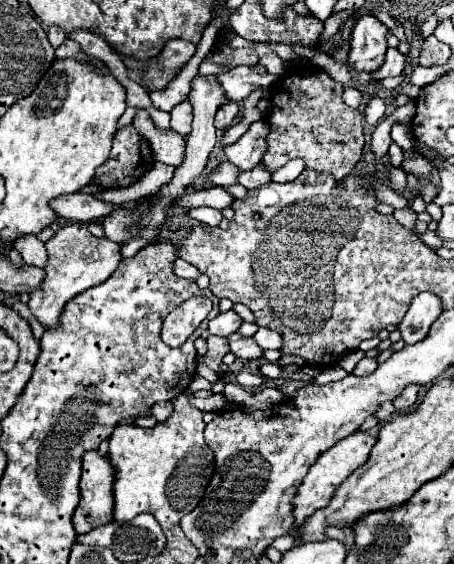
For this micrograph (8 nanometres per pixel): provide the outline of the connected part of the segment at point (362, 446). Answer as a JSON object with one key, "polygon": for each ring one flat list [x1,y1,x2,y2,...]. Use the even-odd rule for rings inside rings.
{"polygon":[[354,431,352,435,340,439,340,443,336,443,336,447,330,447,328,451,324,451,308,469,308,475,304,477,302,485,298,487,298,493,294,497,294,517,296,523,290,531,290,535,296,537,296,525,302,523,306,517,310,517,314,511,326,507,330,503,330,499,334,497,336,489,364,463,368,461,368,453,370,449,376,445,376,437,368,435,368,431]]}

